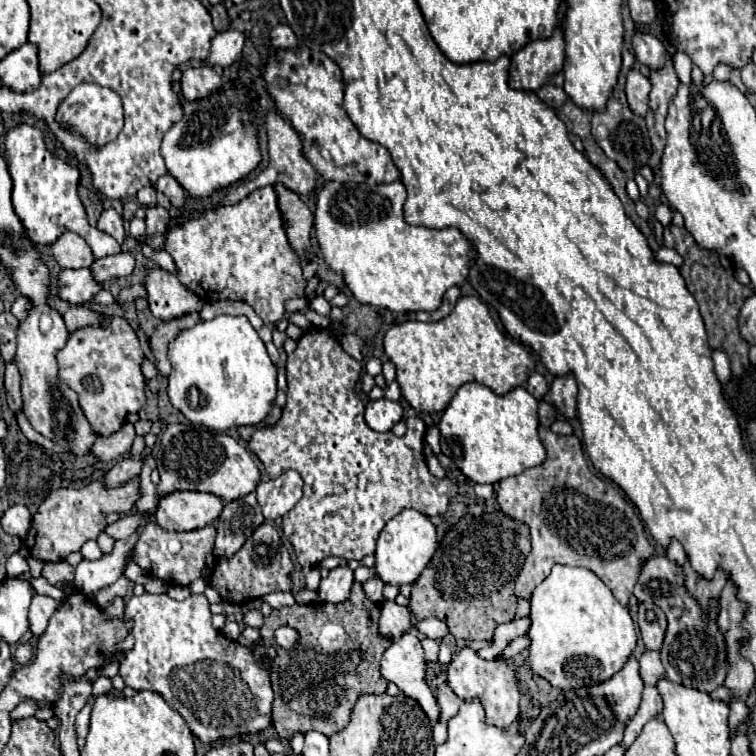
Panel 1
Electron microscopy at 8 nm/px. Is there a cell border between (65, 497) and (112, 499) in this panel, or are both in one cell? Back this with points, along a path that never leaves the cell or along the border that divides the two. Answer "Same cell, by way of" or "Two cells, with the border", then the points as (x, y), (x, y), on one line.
Same cell, by way of (105, 500)

